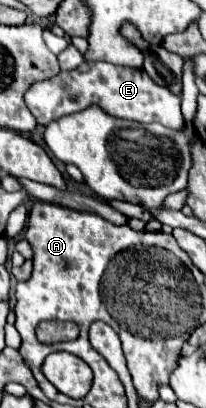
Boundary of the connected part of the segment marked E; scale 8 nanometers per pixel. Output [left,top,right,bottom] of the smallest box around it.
[25,62,185,132]

